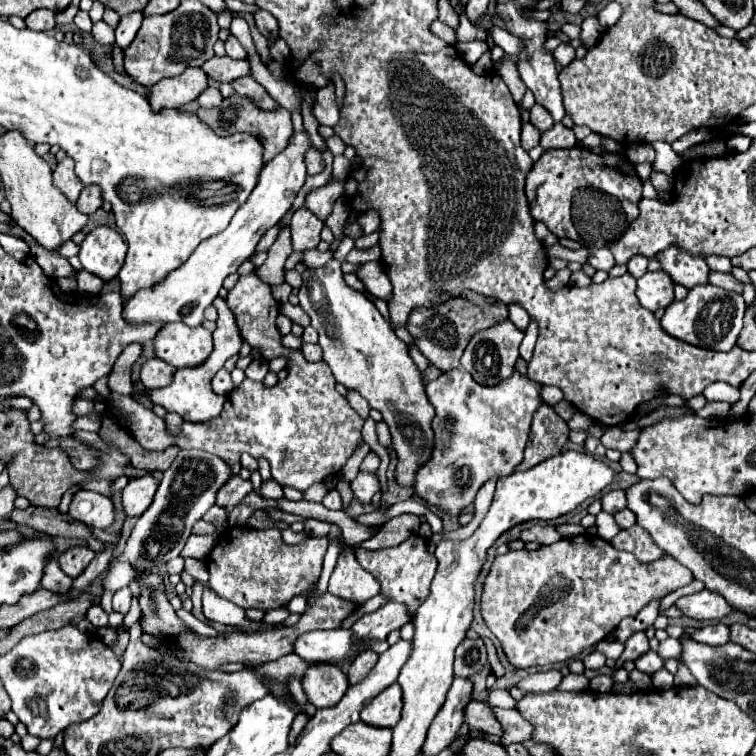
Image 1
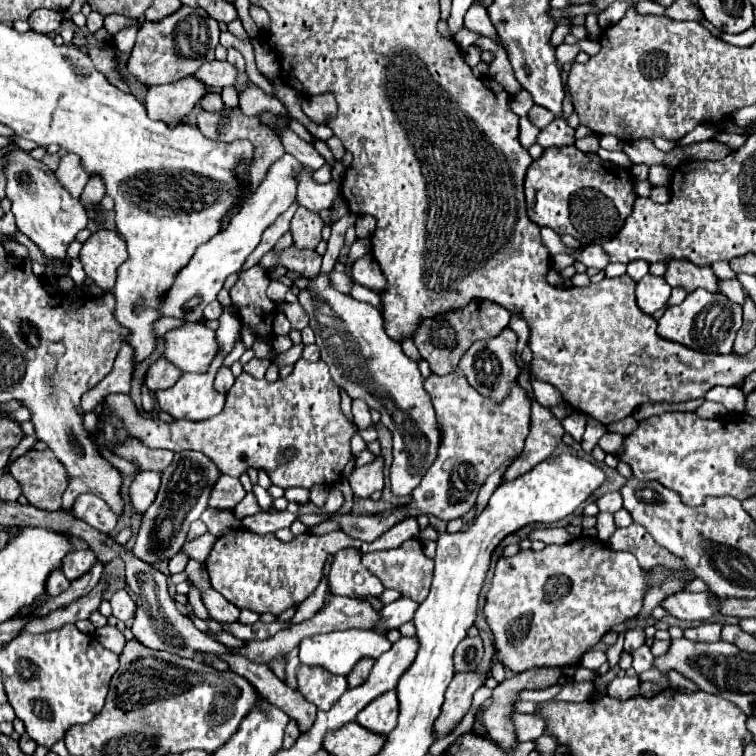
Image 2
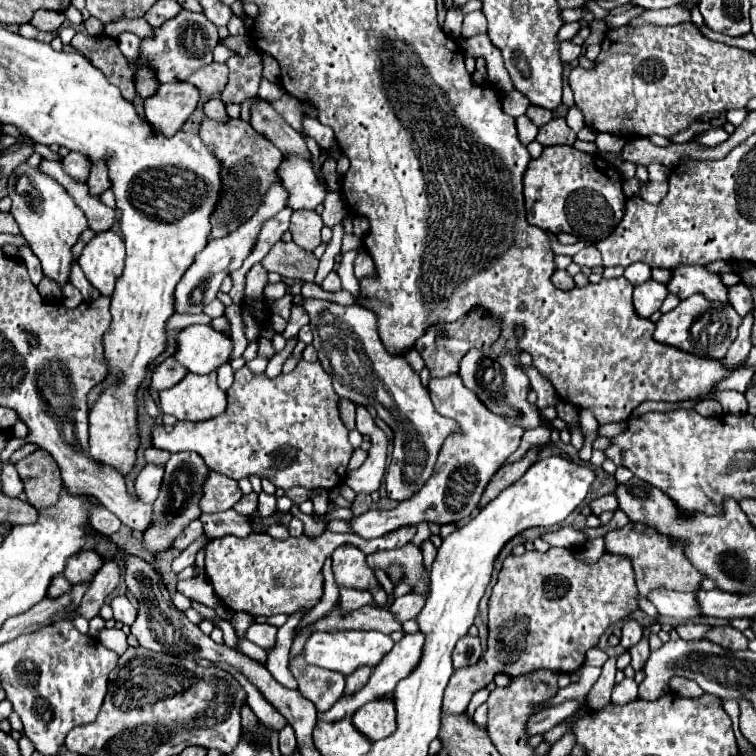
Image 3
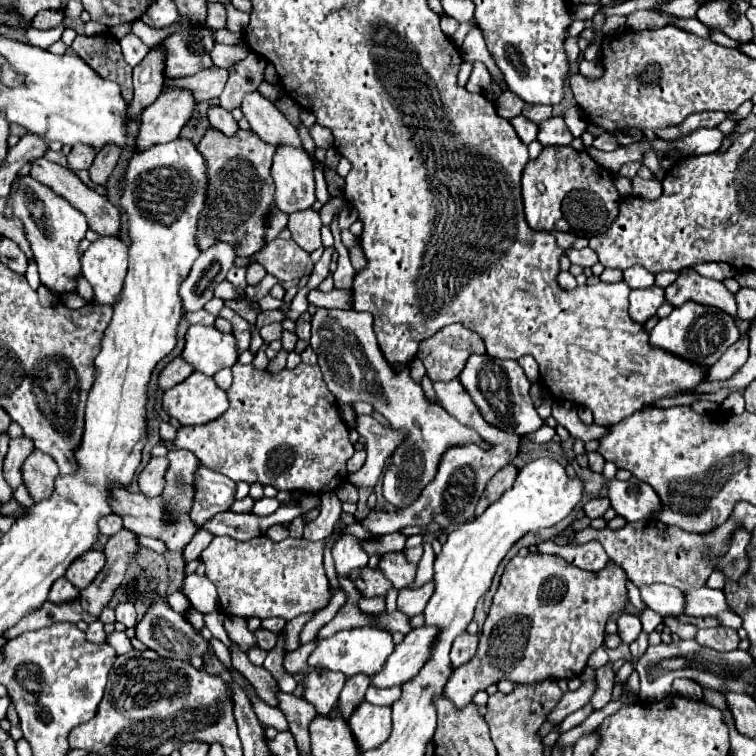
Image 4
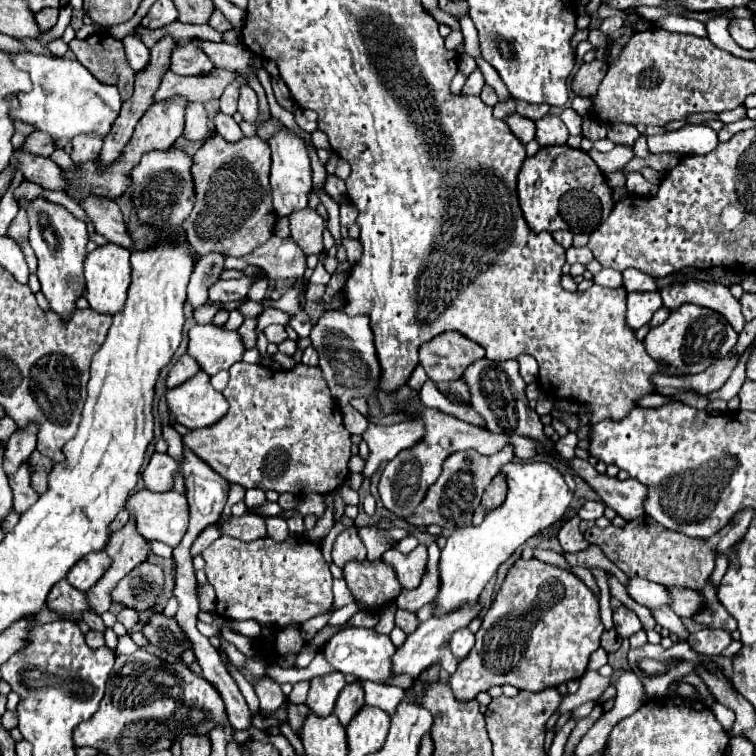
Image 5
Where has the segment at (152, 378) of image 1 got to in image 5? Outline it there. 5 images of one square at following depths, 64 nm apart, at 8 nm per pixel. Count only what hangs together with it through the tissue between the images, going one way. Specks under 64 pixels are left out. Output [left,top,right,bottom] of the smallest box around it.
[166,354,200,388]

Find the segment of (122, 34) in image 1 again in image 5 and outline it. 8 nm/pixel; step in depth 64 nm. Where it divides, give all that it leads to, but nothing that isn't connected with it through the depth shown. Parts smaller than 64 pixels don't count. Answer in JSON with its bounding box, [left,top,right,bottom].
[122,36,150,72]

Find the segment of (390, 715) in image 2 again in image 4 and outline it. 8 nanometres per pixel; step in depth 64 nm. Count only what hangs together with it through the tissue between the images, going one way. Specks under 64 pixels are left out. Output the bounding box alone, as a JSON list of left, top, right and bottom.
[348,702,392,752]

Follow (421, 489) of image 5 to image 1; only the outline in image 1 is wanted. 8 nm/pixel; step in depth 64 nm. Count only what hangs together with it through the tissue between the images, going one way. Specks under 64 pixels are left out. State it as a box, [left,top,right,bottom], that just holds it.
[298,260,434,488]

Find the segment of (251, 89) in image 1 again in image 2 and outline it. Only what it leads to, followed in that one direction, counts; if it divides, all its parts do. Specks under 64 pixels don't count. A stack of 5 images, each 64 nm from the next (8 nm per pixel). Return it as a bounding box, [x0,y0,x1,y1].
[240,84,290,118]

